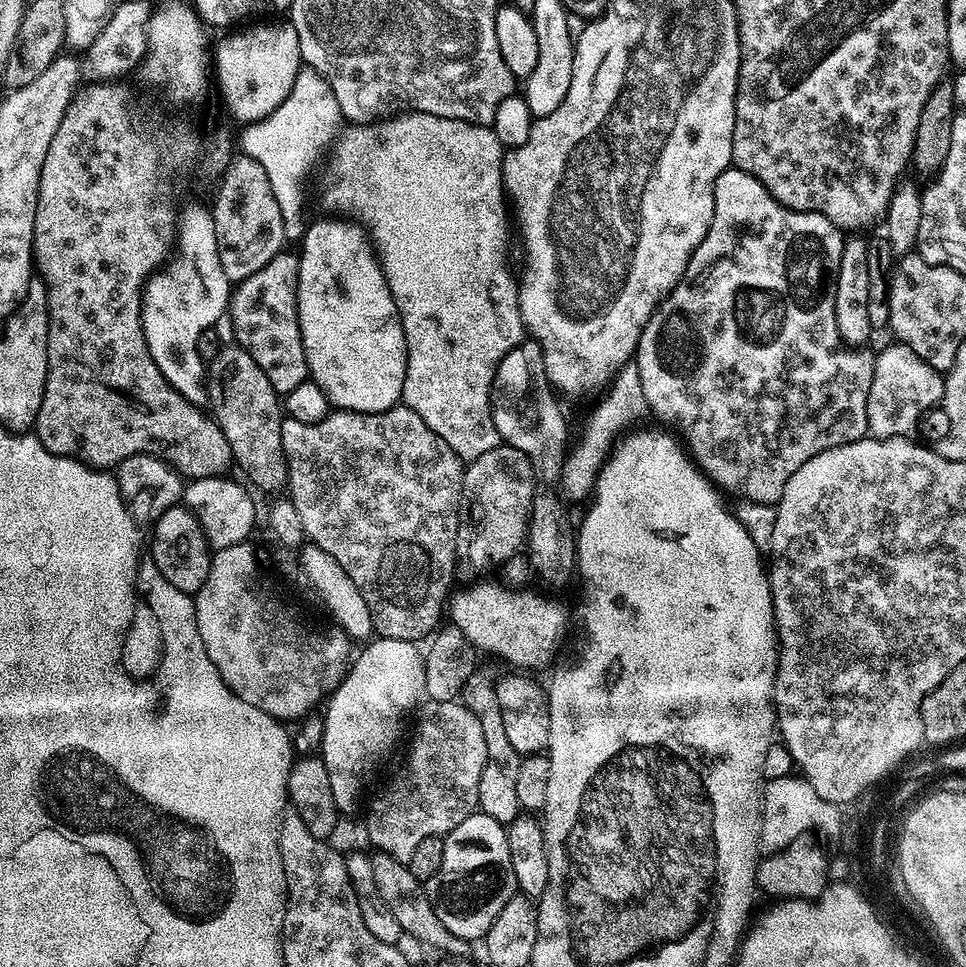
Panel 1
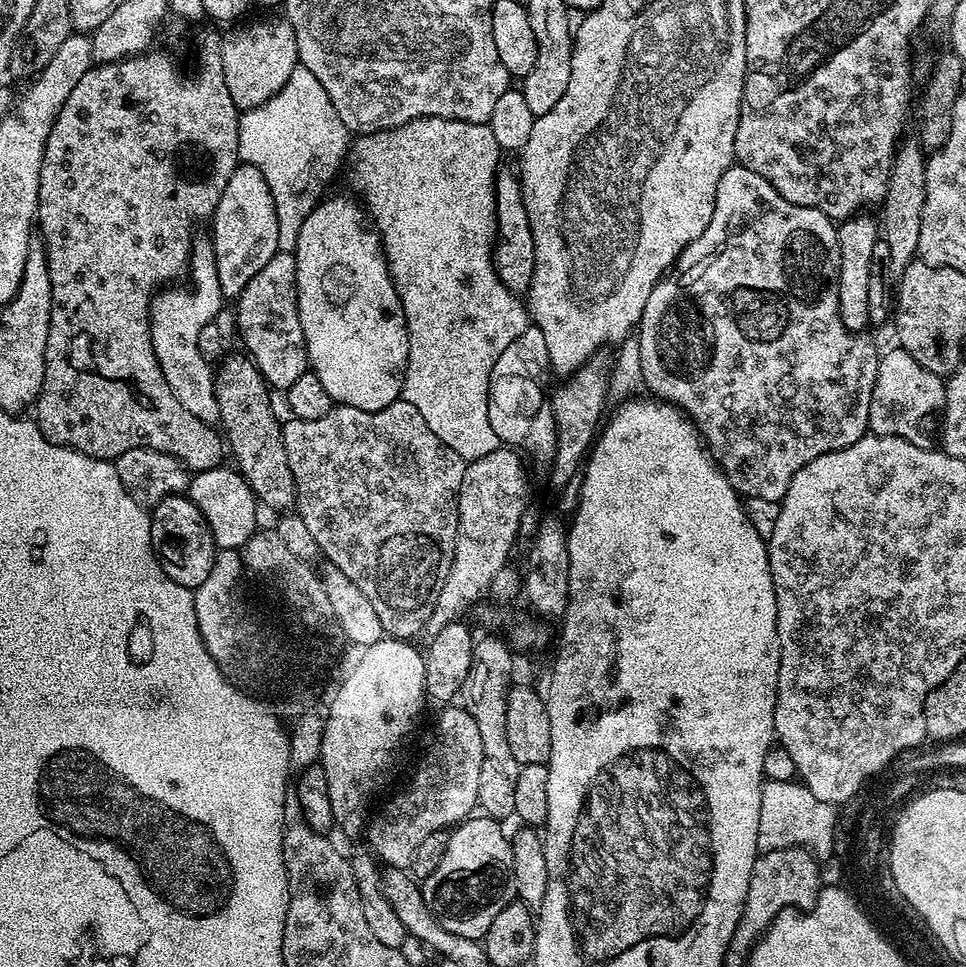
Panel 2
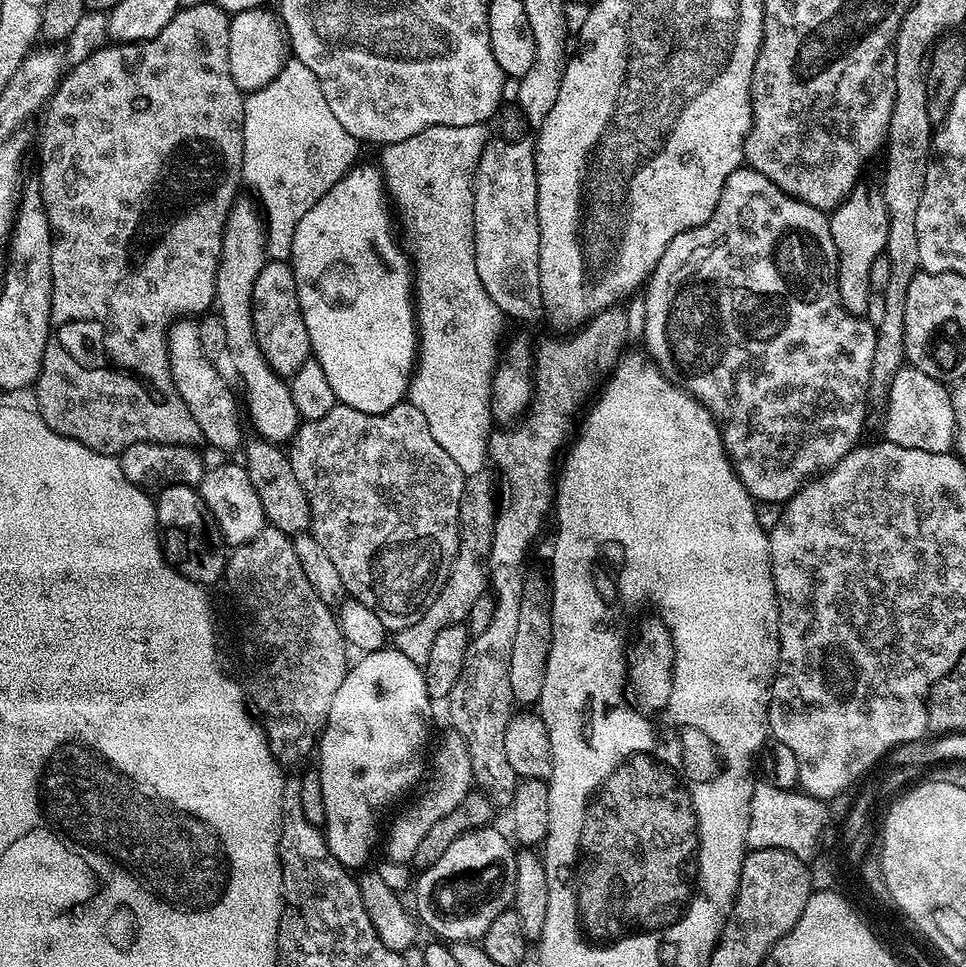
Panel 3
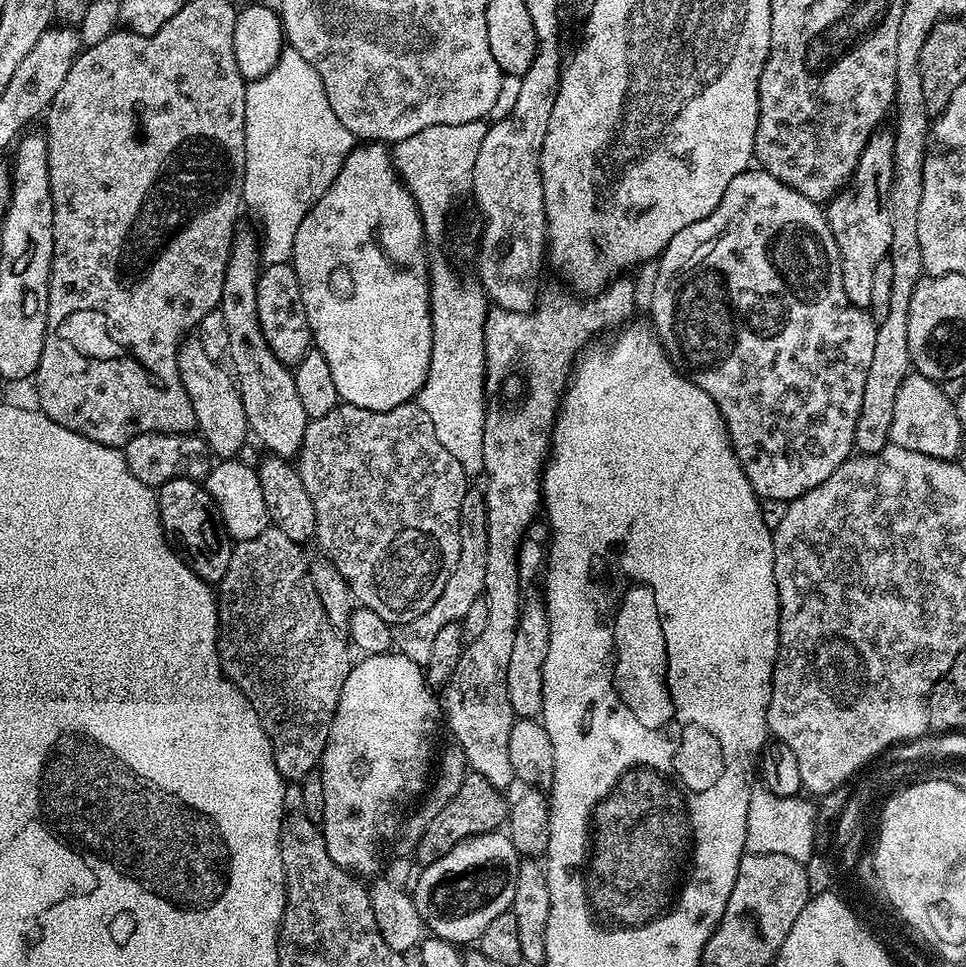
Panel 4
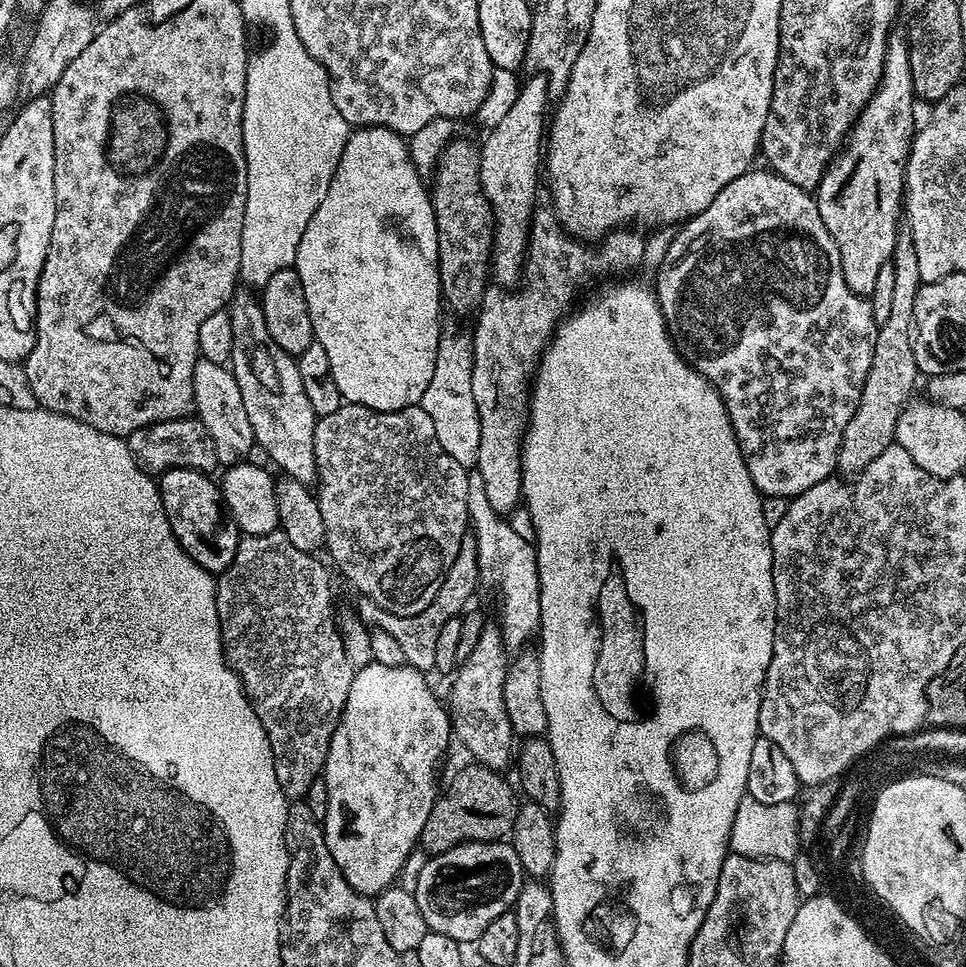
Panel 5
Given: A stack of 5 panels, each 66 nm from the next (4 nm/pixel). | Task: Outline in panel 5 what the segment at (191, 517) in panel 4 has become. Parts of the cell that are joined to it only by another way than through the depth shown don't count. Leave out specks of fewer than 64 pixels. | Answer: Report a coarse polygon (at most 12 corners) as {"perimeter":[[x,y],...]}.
{"perimeter":[[207,472],[158,483],[170,530],[202,570],[234,562],[242,533]]}

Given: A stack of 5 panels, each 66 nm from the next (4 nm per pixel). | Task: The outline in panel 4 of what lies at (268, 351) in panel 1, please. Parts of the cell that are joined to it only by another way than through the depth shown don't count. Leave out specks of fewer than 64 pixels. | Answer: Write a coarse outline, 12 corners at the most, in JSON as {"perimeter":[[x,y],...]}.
{"perimeter":[[270,264],[258,282],[262,338],[278,362],[313,351],[298,274]]}

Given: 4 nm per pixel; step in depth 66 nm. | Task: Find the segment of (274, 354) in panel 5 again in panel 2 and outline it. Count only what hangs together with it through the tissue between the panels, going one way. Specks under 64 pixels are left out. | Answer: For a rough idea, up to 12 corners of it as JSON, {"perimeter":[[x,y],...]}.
{"perimeter":[[241,163],[210,217],[226,298],[274,258],[278,214]]}

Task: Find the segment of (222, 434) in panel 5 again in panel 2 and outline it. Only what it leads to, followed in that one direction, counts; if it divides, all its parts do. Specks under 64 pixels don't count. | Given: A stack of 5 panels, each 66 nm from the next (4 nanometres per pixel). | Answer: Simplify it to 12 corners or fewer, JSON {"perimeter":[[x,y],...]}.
{"perimeter":[[211,239],[192,246],[192,289],[157,291],[148,310],[170,390],[207,424],[220,418],[198,333],[226,297]]}

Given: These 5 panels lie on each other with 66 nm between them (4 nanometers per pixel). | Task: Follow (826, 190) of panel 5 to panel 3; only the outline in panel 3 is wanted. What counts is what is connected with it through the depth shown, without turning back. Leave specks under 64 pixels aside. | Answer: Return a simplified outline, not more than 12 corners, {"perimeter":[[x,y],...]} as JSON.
{"perimeter":[[857,186],[828,216],[838,294],[867,317],[870,262],[885,255],[879,187]]}

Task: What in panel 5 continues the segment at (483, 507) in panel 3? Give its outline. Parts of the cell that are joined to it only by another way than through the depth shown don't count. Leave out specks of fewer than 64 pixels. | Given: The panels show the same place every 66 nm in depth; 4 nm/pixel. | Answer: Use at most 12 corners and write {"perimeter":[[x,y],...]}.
{"perimeter":[[476,538],[458,558],[434,602],[413,616],[361,599],[358,615],[394,634],[405,661],[432,670],[438,633],[472,604],[482,573]]}

